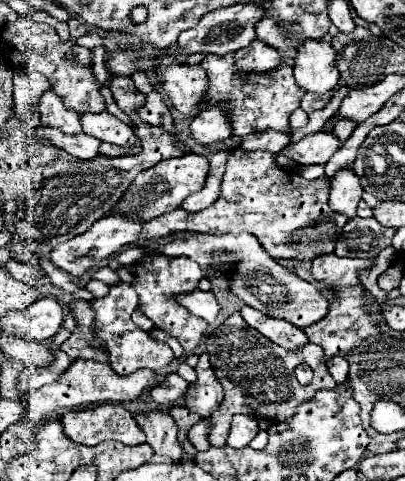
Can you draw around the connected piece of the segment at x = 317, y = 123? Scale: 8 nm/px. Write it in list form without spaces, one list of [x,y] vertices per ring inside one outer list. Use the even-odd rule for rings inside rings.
[[[339,89],[339,93],[333,97],[333,101],[323,109],[323,111],[315,111],[315,113],[309,113],[309,123],[301,129],[295,129],[293,131],[293,143],[297,143],[297,139],[303,139],[305,135],[309,133],[317,133],[317,131],[323,131],[323,125],[329,117],[333,117],[333,113],[337,111],[337,105],[341,105],[341,99],[343,95],[347,93],[349,89]]]

